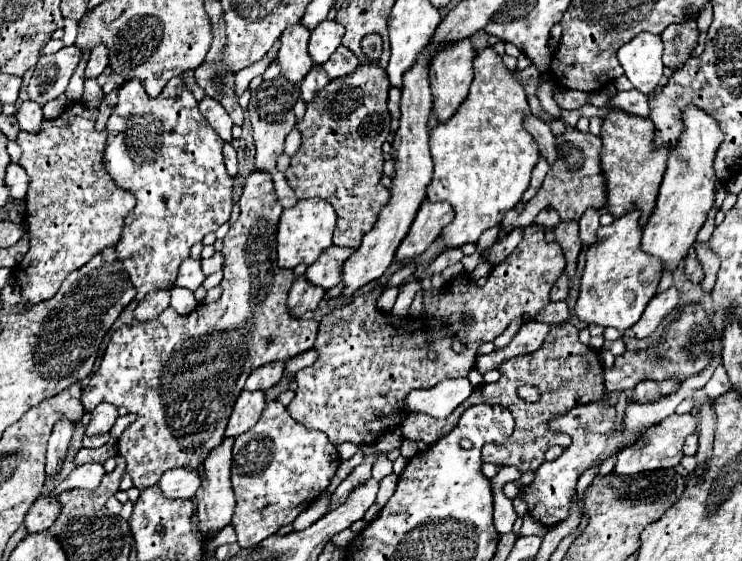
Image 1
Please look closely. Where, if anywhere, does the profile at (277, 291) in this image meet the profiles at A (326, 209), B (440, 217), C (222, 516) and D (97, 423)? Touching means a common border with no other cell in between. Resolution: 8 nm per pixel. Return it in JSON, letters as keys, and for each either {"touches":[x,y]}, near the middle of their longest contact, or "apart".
{"A":{"touches":[276,244]},"B":"apart","C":{"touches":[211,451]},"D":{"touches":[105,402]}}

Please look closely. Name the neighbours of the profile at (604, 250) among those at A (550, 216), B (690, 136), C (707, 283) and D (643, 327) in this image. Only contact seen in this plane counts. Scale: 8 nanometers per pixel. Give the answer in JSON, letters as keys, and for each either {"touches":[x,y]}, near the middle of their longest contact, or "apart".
{"A":"apart","B":{"touches":[647,252]},"C":"apart","D":{"touches":[641,314]}}

